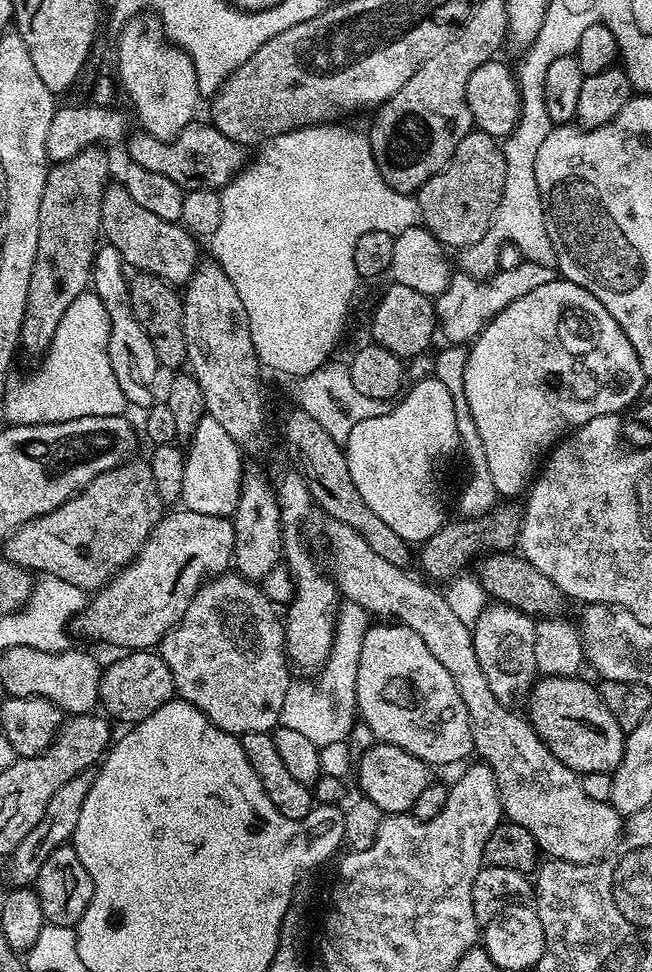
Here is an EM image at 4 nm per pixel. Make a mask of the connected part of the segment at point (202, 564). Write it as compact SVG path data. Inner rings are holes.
M185 507L165 511L134 559L99 589L93 600L91 597L85 603L84 609L75 617L74 628L76 624L77 630L88 640L105 640L116 648L124 648L120 650L155 649L160 639L186 614L201 586L233 563L233 546L234 526L229 517L212 517Z

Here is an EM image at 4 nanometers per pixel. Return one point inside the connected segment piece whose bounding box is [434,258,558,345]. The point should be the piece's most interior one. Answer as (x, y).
(467, 304)

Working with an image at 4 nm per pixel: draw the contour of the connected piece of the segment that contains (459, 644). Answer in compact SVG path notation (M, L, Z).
M337 520L331 521L328 524L328 564L330 575L336 582L336 591L345 601L357 603L358 606L365 609L369 614L375 614L380 618L391 618L393 621L406 625L410 630L414 630L414 634L418 634L418 638L422 638L422 642L426 642L426 647L430 650L430 654L434 654L434 658L438 658L438 662L442 662L442 666L446 666L446 670L450 670L450 678L454 678L454 686L458 686L458 694L462 694L462 702L466 702L466 710L468 711L468 721L470 722L470 730L472 731L472 746L475 755L479 757L483 763L490 766L490 770L496 775L496 785L498 786L498 794L500 795L500 807L503 815L509 821L518 826L526 826L526 830L530 830L530 834L534 834L534 842L537 849L545 857L553 860L565 860L566 862L574 862L575 864L593 864L596 860L603 860L617 847L618 841L622 836L622 817L615 808L608 802L594 802L594 798L589 798L586 795L586 790L582 790L580 785L580 776L575 772L571 772L565 764L558 762L558 758L554 758L554 754L550 754L550 750L540 740L540 735L533 730L532 725L528 723L523 715L520 716L509 705L500 704L498 698L494 698L493 691L490 690L489 683L486 682L486 674L482 674L482 666L478 666L478 654L474 654L474 646L472 645L472 629L469 625L458 618L454 611L450 608L450 603L447 601L443 591L435 592L431 588L431 583L423 584L416 577L411 576L411 571L408 568L399 568L394 566L394 562L386 562L386 558L378 558L378 554L374 554L374 550L366 543L366 538L362 538L362 534L358 534L358 530L350 530L350 526L346 526Z

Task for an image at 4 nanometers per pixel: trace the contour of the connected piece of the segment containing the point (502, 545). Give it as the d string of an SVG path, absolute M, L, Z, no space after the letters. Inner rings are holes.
M497 503L492 511L482 517L472 519L456 518L453 524L452 521L445 523L444 527L438 529L433 536L419 545L418 560L421 560L432 571L433 578L431 577L431 579L433 581L451 581L461 571L459 568L463 566L464 559L467 556L474 555L476 548L482 544L497 552L507 552L515 549L520 539L522 512L519 507L515 508L512 504L515 503Z

